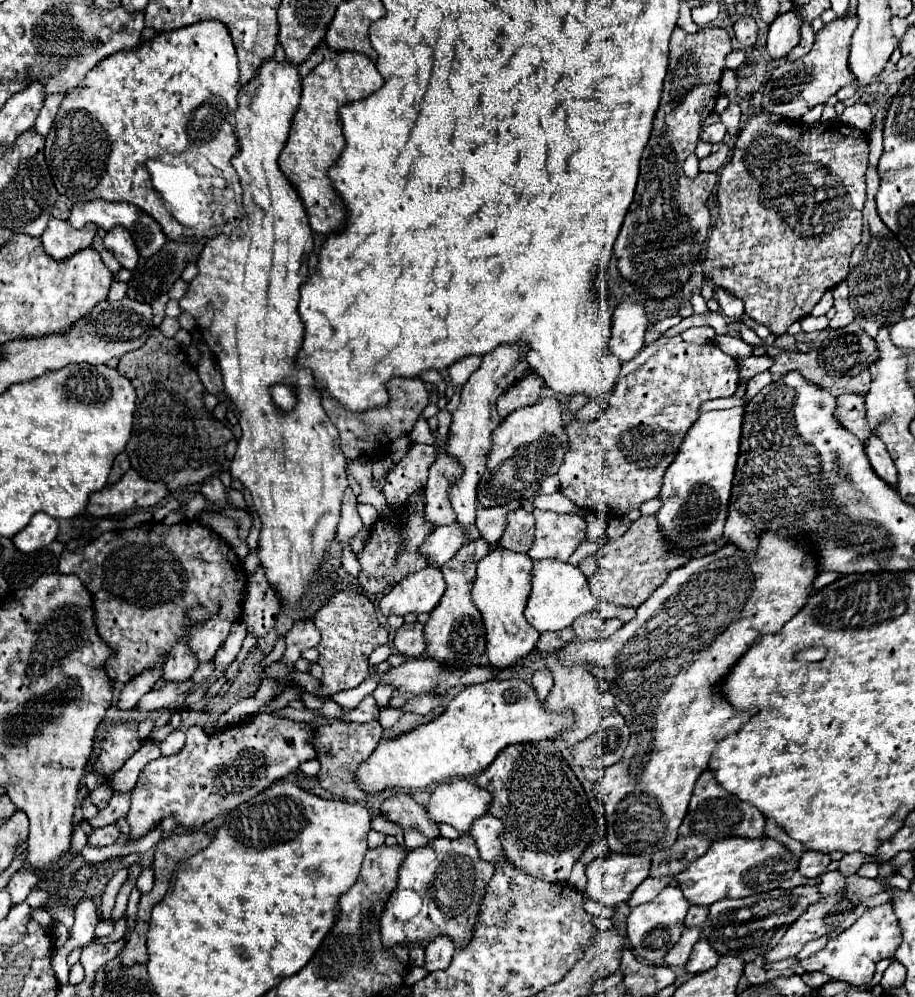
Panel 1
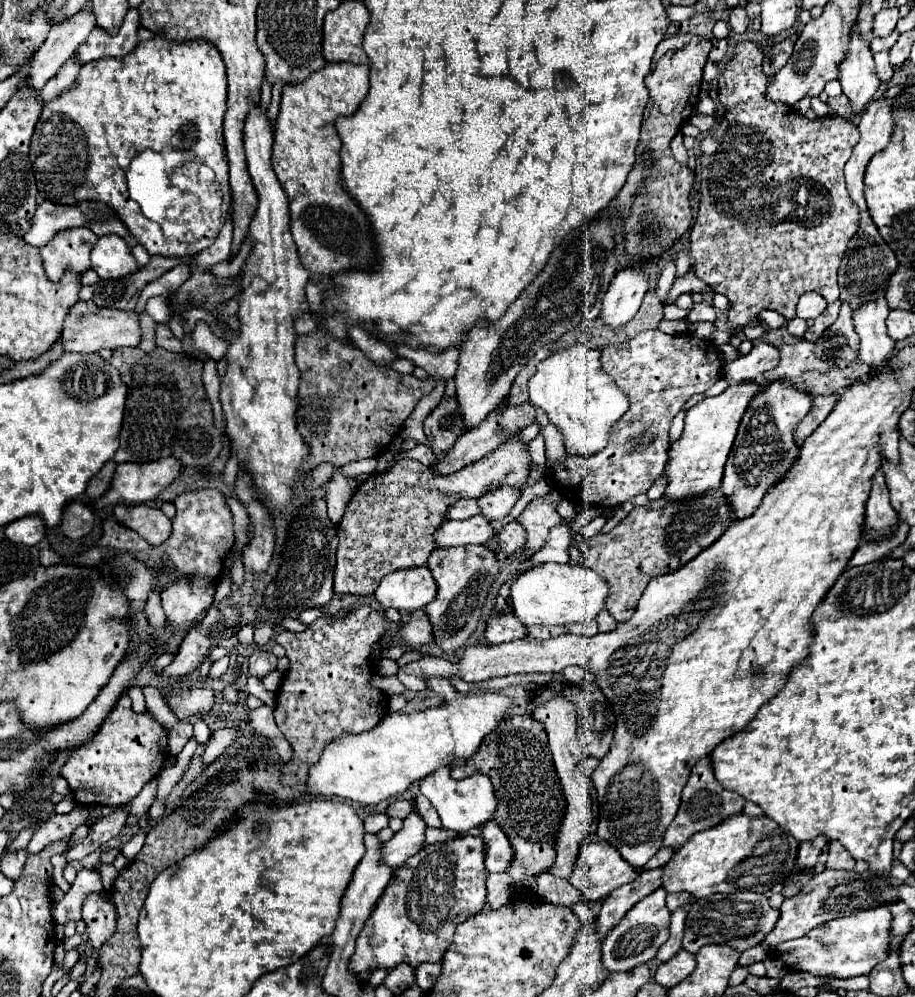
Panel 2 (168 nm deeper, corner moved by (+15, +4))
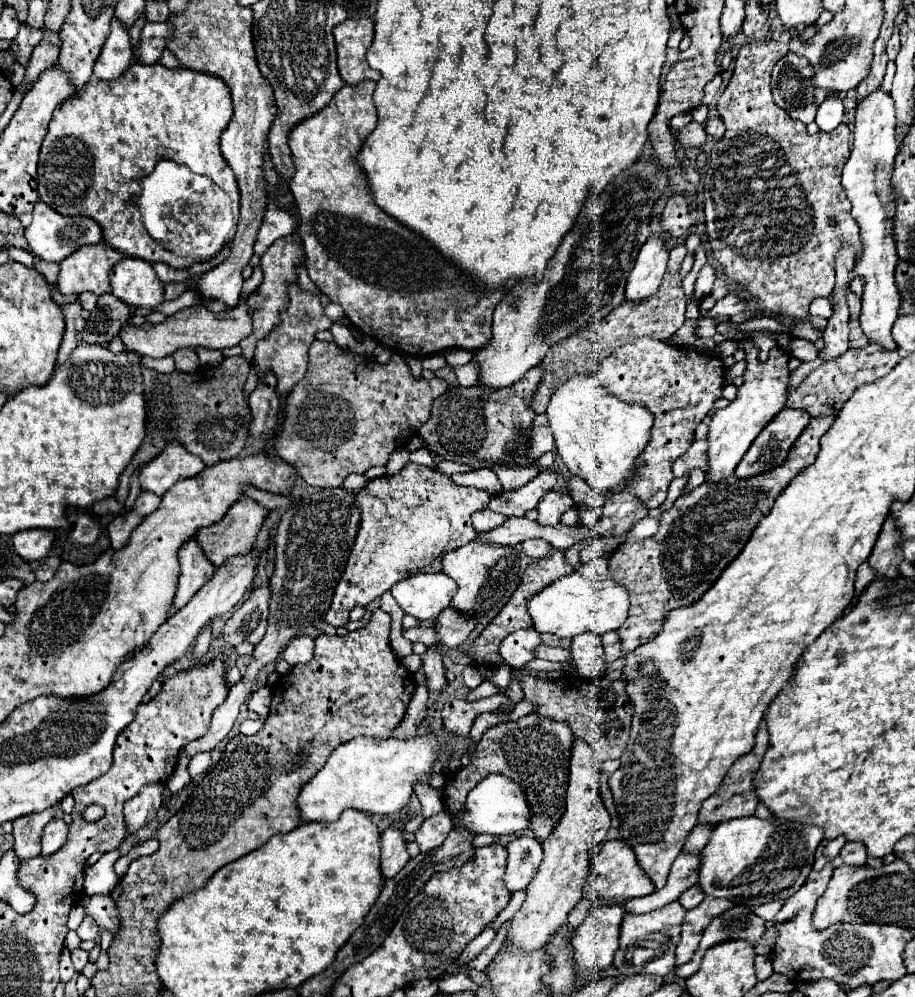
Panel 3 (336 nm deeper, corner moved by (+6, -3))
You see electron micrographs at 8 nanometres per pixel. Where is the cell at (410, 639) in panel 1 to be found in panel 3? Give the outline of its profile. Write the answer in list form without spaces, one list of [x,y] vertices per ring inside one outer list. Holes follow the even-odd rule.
[[[446,607],[436,621],[436,631],[440,637],[440,645],[456,649],[460,643],[464,643],[470,635],[470,631],[478,625],[478,617],[468,617],[460,613],[454,607]]]

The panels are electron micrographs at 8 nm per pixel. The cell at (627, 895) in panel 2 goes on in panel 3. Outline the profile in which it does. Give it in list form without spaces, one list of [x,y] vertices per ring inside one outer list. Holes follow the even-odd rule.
[[[686,851],[680,853],[672,865],[666,887],[646,897],[628,901],[626,911],[628,913],[650,913],[654,909],[660,909],[676,901],[686,889],[698,883],[698,869],[700,869],[700,853],[686,853]]]

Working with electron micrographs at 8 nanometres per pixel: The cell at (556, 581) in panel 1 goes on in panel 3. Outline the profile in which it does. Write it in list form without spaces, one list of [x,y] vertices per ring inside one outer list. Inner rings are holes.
[[[604,557],[580,563],[570,575],[554,581],[528,603],[534,629],[538,633],[552,633],[556,637],[576,637],[584,631],[592,631],[596,635],[616,631],[628,619],[628,609],[628,591],[610,577],[608,561]]]

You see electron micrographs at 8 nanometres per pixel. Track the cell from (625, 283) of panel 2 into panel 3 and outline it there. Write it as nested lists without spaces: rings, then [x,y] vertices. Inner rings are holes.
[[[650,235],[646,245],[640,249],[638,261],[630,271],[628,285],[626,285],[626,297],[630,301],[646,301],[650,295],[656,293],[666,263],[670,257],[670,249],[662,235]]]

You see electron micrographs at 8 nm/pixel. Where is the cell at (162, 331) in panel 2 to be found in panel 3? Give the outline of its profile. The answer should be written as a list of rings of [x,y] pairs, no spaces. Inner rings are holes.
[[[178,349],[178,353],[174,353],[174,361],[176,361],[176,369],[180,373],[192,373],[200,365],[194,349]]]

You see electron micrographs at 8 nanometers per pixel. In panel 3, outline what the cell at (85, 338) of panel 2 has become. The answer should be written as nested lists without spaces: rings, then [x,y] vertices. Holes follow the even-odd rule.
[[[246,301],[240,303],[236,309],[230,311],[220,311],[214,313],[204,305],[194,305],[188,309],[182,309],[174,315],[170,315],[164,323],[158,325],[140,325],[140,327],[124,327],[120,331],[120,337],[124,341],[124,347],[128,347],[130,351],[138,353],[138,355],[150,355],[150,357],[168,357],[178,349],[196,349],[196,347],[204,347],[204,349],[228,349],[238,345],[244,337],[248,337],[252,333],[252,319],[248,315],[248,305]]]

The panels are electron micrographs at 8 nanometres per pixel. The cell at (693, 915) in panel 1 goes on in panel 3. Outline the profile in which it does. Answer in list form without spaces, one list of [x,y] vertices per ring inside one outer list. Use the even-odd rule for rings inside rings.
[[[694,885],[694,887],[686,889],[686,893],[682,893],[682,897],[680,897],[678,901],[684,905],[684,909],[694,909],[694,907],[698,907],[698,903],[700,903],[704,897],[706,897],[706,895],[702,893],[700,885]]]

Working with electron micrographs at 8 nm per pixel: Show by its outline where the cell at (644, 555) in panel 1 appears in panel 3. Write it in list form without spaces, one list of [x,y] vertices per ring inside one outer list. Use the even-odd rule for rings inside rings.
[[[818,417],[812,419],[808,423],[808,427],[800,433],[800,437],[796,439],[796,443],[792,445],[786,461],[778,467],[774,467],[768,473],[762,473],[758,477],[750,477],[750,479],[738,479],[736,475],[732,477],[724,477],[720,481],[706,481],[700,487],[696,487],[692,493],[688,495],[680,495],[676,499],[676,503],[664,511],[660,515],[660,529],[654,537],[648,539],[628,539],[626,543],[622,543],[608,559],[608,569],[610,575],[628,589],[630,593],[630,617],[626,619],[626,623],[622,625],[622,629],[618,629],[618,639],[622,645],[622,653],[630,653],[636,647],[652,641],[660,629],[662,623],[666,621],[668,613],[680,607],[688,607],[694,605],[704,593],[706,589],[712,587],[712,583],[722,575],[722,571],[738,557],[738,553],[744,549],[744,545],[748,543],[752,531],[758,527],[758,521],[770,513],[776,497],[784,491],[784,487],[806,467],[810,467],[818,455],[818,441],[820,437],[832,427],[834,417]]]

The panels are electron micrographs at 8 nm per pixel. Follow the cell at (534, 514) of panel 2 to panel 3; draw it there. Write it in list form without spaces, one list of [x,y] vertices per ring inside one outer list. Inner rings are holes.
[[[552,489],[538,503],[538,523],[558,525],[562,513],[568,511],[570,507],[574,507],[574,501],[572,501],[570,493],[560,491],[560,489]]]

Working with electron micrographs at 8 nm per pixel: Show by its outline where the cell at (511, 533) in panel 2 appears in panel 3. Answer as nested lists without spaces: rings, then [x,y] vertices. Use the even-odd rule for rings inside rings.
[[[528,539],[522,543],[522,551],[534,559],[544,559],[550,553],[550,549],[552,549],[550,543],[546,543],[542,539]]]

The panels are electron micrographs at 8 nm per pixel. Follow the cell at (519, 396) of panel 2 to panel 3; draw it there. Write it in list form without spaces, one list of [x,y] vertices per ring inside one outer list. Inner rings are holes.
[[[684,243],[676,245],[670,251],[666,275],[664,275],[658,291],[648,301],[634,303],[634,301],[626,301],[624,299],[622,305],[618,305],[600,323],[596,323],[592,327],[586,327],[580,333],[574,333],[572,337],[566,337],[566,341],[554,343],[550,347],[550,351],[542,359],[544,377],[542,377],[540,385],[538,385],[538,389],[534,393],[534,401],[532,401],[536,413],[544,413],[546,407],[548,407],[548,401],[550,401],[552,393],[562,383],[566,383],[568,379],[572,379],[574,375],[592,375],[592,377],[596,377],[602,359],[610,357],[618,347],[622,347],[626,343],[632,343],[634,339],[644,337],[644,335],[650,335],[650,337],[660,339],[660,341],[666,341],[668,337],[672,337],[682,327],[682,323],[686,321],[686,317],[684,317],[684,311],[686,311],[686,293],[682,289],[682,277],[680,277],[680,265],[682,265],[684,255],[686,255]]]

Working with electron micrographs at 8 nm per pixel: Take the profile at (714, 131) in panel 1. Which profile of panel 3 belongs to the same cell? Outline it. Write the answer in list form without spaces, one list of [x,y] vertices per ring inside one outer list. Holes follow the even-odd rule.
[[[712,117],[706,121],[706,133],[712,137],[722,137],[724,133],[724,123],[720,117]]]

